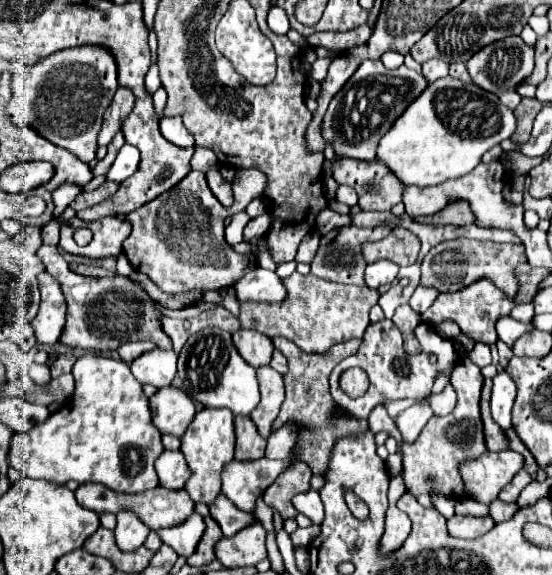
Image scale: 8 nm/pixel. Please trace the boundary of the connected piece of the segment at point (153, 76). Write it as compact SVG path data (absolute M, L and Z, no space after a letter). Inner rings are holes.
M153 64L145 76L145 88L147 88L147 94L155 94L155 90L159 90L161 86L161 80L159 80L159 70L157 70L157 64Z

